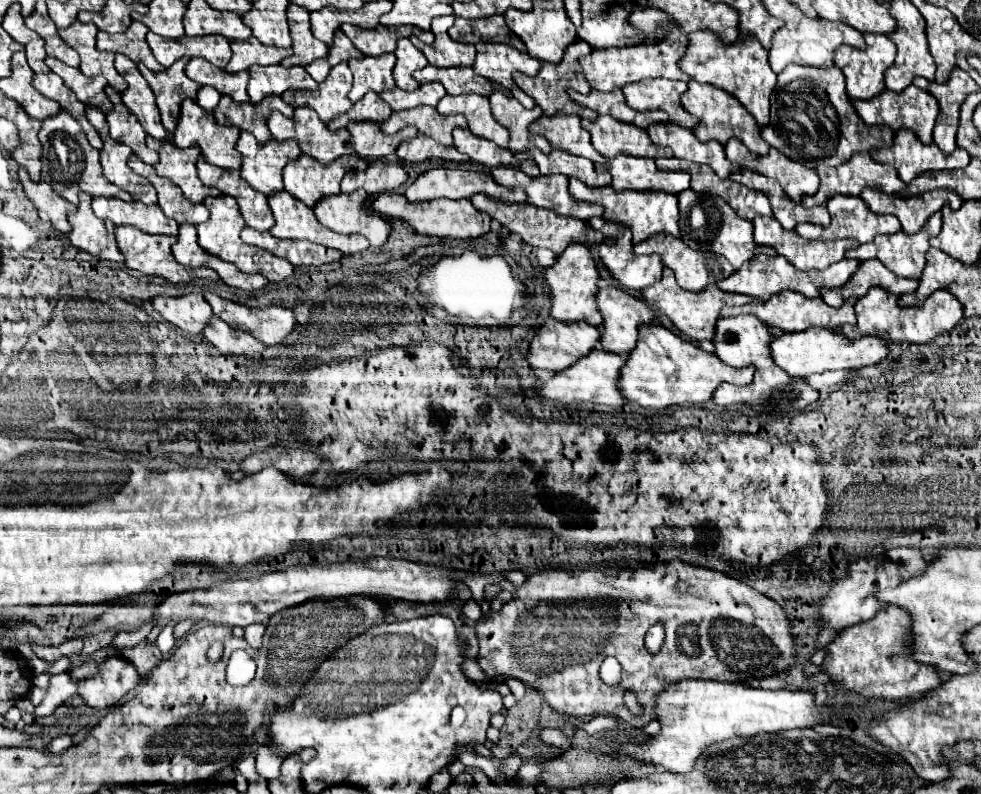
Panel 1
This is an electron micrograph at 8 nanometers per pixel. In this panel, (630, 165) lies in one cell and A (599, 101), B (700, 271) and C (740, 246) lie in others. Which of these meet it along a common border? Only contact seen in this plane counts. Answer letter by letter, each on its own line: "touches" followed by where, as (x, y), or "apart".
A: apart
B: apart
C: touches (682, 190)

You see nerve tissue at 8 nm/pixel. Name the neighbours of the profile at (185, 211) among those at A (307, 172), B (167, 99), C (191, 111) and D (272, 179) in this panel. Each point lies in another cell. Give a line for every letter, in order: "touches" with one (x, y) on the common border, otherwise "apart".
A: apart
B: apart
C: apart
D: apart

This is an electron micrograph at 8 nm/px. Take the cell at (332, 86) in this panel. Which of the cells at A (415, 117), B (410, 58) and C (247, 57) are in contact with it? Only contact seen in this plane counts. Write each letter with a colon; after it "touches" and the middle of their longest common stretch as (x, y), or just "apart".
A: apart
B: apart
C: apart

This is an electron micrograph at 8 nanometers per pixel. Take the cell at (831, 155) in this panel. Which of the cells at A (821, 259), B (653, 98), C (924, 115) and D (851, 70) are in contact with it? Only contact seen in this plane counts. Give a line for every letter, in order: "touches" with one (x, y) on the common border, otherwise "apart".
A: apart
B: apart
C: touches (856, 111)
D: touches (845, 81)

